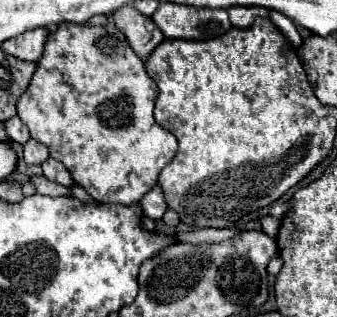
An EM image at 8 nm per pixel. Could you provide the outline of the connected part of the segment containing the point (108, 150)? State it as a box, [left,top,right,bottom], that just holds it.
[18,22,178,206]

